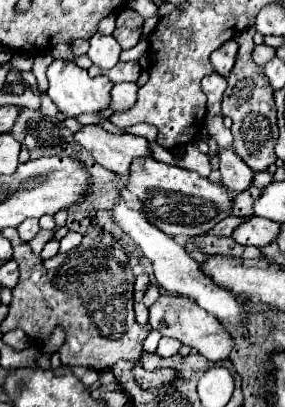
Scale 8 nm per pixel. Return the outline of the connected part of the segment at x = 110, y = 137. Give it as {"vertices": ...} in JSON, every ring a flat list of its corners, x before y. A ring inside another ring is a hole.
{"vertices":[[86,125,80,133,74,135,74,139,92,153,92,157,106,167,108,171,126,177,130,173,130,165,134,157,152,157,152,151,148,147,148,139,136,137,136,135,114,135,104,131,96,125]]}

